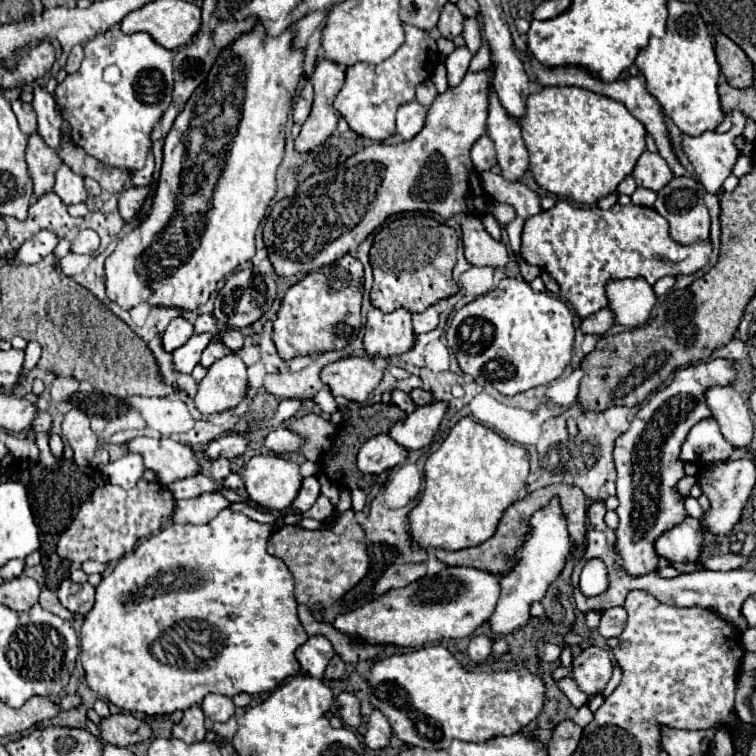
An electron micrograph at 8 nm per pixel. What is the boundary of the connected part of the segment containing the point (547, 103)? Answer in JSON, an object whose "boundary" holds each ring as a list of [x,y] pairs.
{"boundary":[[[550,85],[538,93],[528,95],[526,113],[520,119],[520,125],[522,139],[530,155],[530,173],[534,175],[536,183],[552,195],[568,197],[584,205],[594,205],[602,197],[614,193],[618,183],[632,173],[638,157],[646,151],[644,125],[620,101],[614,101],[610,97],[598,95],[582,87]]]}

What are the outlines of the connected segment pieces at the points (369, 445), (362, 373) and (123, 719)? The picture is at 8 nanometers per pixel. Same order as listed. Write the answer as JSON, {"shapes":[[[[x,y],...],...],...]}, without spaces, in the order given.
{"shapes":[[[[380,433],[370,437],[358,451],[358,469],[362,473],[374,473],[380,475],[386,469],[396,467],[398,463],[404,463],[408,457],[408,451],[398,445],[390,435]]],[[[346,357],[328,363],[320,371],[320,379],[330,387],[332,395],[342,395],[348,401],[366,401],[366,397],[382,381],[382,371],[370,357]]],[[[128,713],[102,717],[98,723],[98,729],[102,739],[116,747],[128,747],[138,741],[146,741],[152,735],[152,729],[144,719],[138,719]]]]}

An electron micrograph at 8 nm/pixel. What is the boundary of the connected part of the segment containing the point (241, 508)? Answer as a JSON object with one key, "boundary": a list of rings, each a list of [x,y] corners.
{"boundary":[[[240,502],[232,503],[230,509],[234,512],[241,512],[245,514],[247,517],[259,523],[274,523],[283,516],[283,512],[279,511],[263,512],[259,511],[253,506]]]}

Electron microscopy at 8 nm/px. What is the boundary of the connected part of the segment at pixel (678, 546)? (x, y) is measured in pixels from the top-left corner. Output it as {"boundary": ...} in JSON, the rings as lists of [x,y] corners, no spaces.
{"boundary":[[[686,517],[676,527],[664,531],[654,547],[660,557],[666,557],[670,563],[684,563],[696,561],[700,555],[702,545],[702,527],[698,519]]]}

